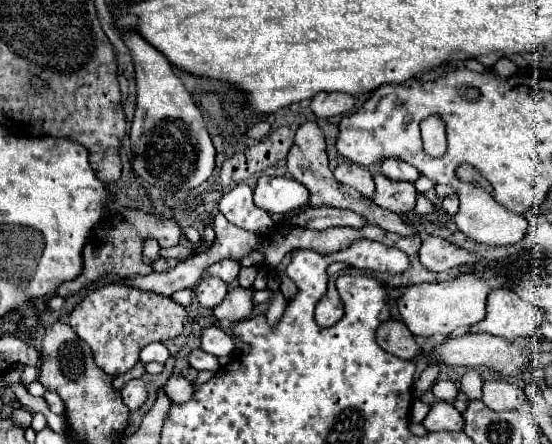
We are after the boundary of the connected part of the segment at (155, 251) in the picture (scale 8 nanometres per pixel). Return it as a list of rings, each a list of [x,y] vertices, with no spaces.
[[[146,240],[144,242],[144,248],[142,248],[142,254],[148,258],[148,260],[156,260],[156,258],[160,258],[160,246],[158,246],[158,242],[156,240]]]

